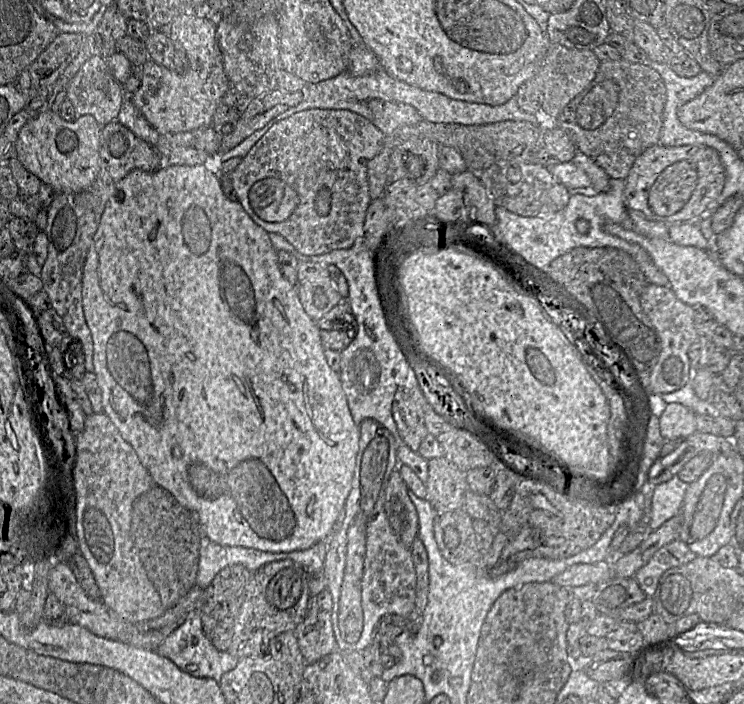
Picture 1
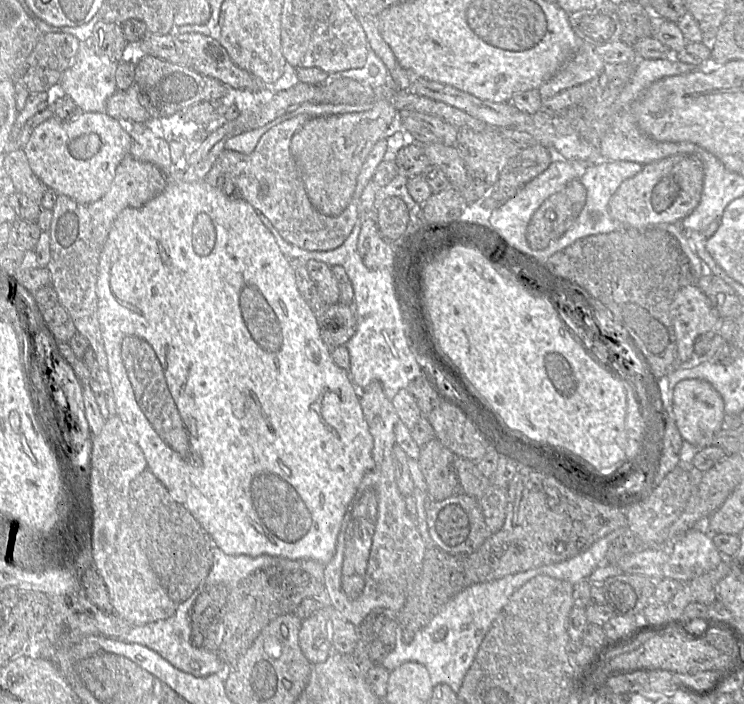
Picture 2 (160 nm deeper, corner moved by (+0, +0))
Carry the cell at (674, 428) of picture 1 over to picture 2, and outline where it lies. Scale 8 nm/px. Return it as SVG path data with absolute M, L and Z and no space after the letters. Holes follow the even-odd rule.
M702 379L679 381L673 389L673 411L677 429L683 440L695 447L716 446L711 445L711 438L722 429L725 410L722 396L711 383Z

